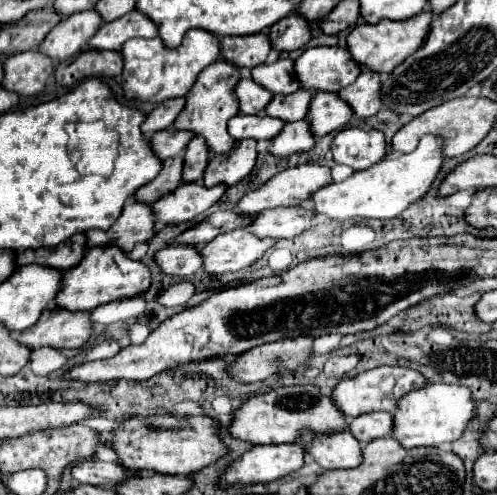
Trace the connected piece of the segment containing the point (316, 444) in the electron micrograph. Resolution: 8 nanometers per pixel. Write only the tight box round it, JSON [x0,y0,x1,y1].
[299,431,361,469]

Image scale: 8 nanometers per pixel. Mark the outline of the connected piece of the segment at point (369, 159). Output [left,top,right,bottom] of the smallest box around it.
[331,127,387,171]

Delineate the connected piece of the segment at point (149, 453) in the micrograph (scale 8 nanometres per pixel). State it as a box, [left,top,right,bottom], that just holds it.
[109,417,227,477]

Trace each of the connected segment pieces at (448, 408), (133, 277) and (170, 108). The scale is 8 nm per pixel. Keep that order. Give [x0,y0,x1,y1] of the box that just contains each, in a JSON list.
[[393,383,475,447],[55,245,151,311],[141,97,185,135]]

